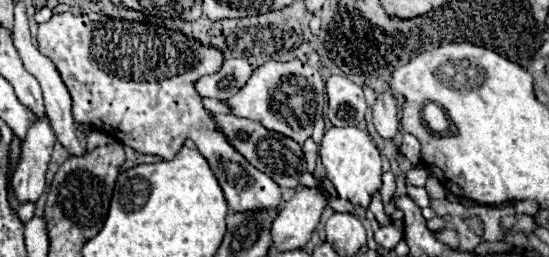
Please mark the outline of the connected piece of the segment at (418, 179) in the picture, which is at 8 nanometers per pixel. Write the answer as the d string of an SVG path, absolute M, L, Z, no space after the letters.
M414 166L412 170L406 172L406 180L414 186L424 186L426 178L428 178L428 170L424 166Z

